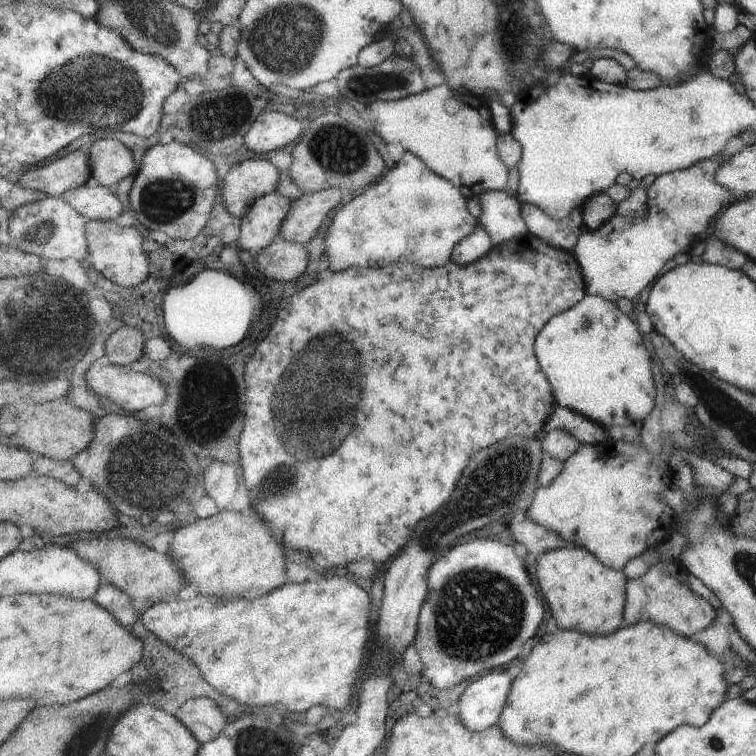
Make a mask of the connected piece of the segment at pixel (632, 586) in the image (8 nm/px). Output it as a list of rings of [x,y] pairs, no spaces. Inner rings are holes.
[[[677,561],[669,564],[658,562],[639,578],[626,581],[626,595],[623,609],[624,625],[637,624],[649,620],[653,624],[659,624],[663,628],[669,628],[671,632],[690,638],[695,632],[699,632],[715,624],[714,610],[695,593],[689,590],[686,583],[687,572]]]

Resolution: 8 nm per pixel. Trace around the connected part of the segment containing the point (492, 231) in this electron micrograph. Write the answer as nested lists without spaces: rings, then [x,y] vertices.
[[[487,191],[479,196],[482,202],[482,215],[480,216],[480,225],[489,233],[492,243],[495,246],[504,244],[507,241],[513,241],[518,237],[528,234],[528,229],[524,225],[520,214],[520,203],[509,196],[505,191]]]

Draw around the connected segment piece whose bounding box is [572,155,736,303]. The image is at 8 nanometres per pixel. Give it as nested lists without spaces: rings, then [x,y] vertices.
[[[715,155],[711,159],[697,161],[681,170],[657,175],[646,189],[646,217],[624,217],[613,215],[597,228],[582,230],[572,248],[578,269],[580,270],[584,292],[587,295],[601,295],[601,298],[615,303],[619,299],[635,302],[638,294],[661,272],[663,264],[671,260],[677,252],[683,252],[691,242],[693,244],[707,230],[710,222],[725,207],[733,204],[734,194],[715,180],[717,169],[725,156]]]

